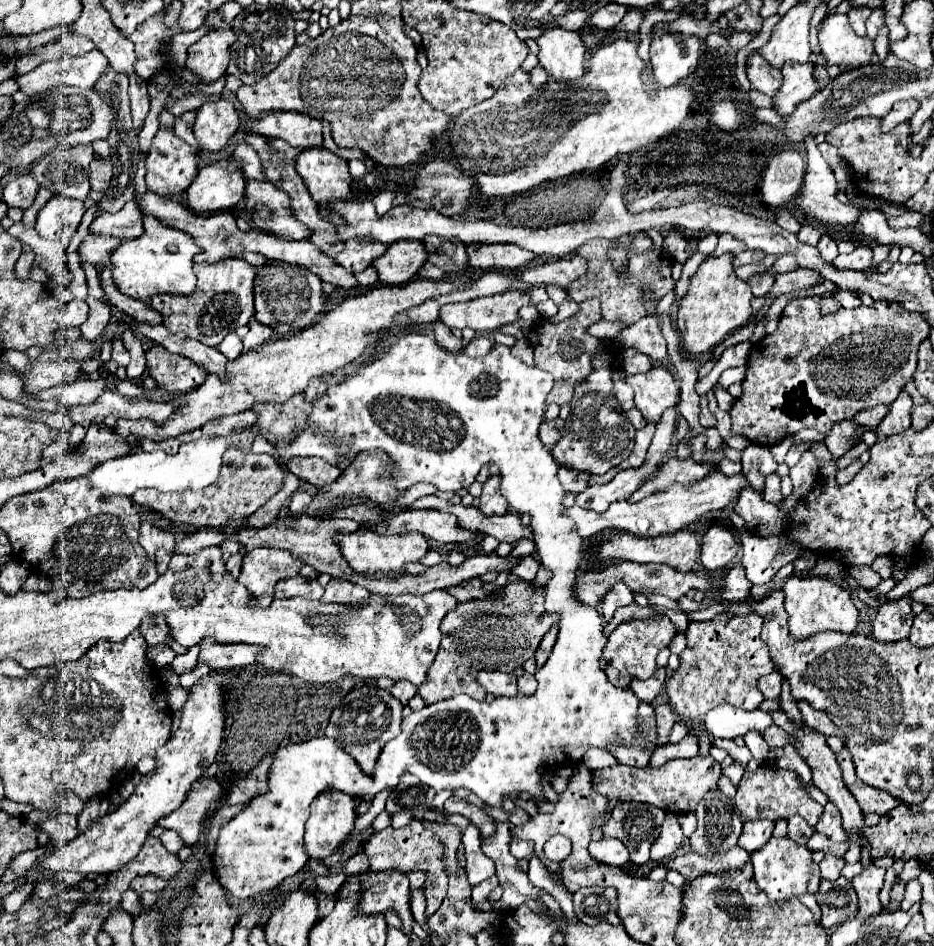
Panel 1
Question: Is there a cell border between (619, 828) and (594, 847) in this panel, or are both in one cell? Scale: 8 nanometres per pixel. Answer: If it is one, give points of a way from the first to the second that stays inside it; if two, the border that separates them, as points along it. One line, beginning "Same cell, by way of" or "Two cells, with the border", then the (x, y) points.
Two cells, with the border (602, 837), (616, 838), (617, 840), (621, 840), (621, 842), (623, 842), (623, 844), (627, 847), (627, 850), (629, 851), (630, 862)

